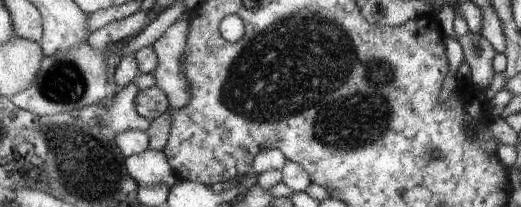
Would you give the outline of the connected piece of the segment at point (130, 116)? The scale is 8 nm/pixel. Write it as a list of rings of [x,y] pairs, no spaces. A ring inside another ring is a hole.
[[[129,83],[122,86],[119,92],[111,98],[111,104],[98,114],[105,128],[111,128],[114,133],[121,134],[125,130],[139,130],[146,132],[149,121],[140,117],[133,106],[133,100],[137,94],[137,84]]]

